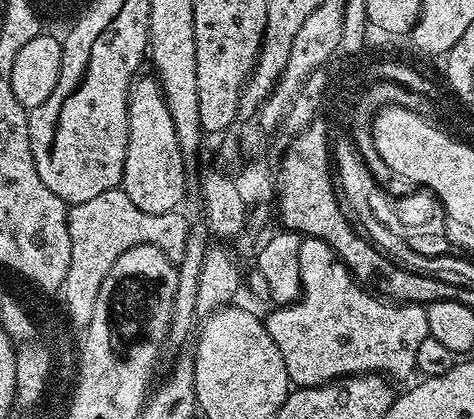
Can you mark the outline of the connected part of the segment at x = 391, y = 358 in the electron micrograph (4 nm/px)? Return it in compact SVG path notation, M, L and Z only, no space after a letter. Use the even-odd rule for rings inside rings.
M305 238L302 241L299 248L299 276L300 298L290 306L273 308L263 318L271 340L275 340L275 348L279 348L279 356L283 356L283 364L287 364L287 376L294 387L322 386L325 382L359 374L379 374L390 380L409 378L415 374L415 356L419 353L419 344L429 337L424 305L394 304L382 300L376 293L360 285L335 251L318 238Z

